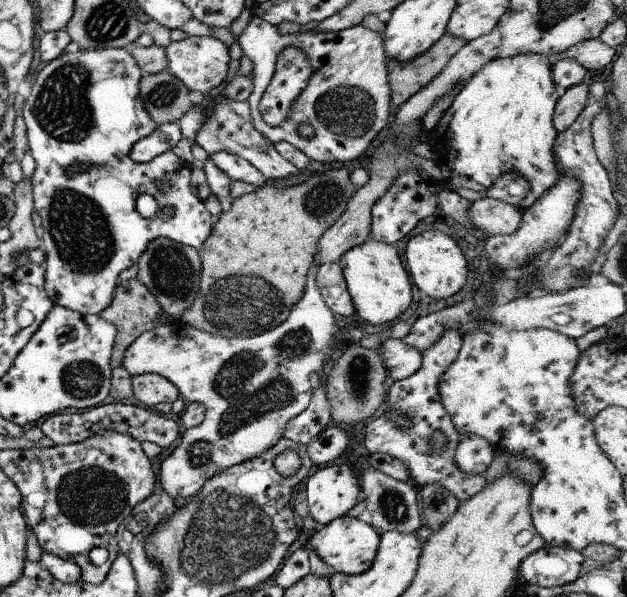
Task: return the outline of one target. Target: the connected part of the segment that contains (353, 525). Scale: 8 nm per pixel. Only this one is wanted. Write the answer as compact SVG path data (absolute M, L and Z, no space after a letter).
M344 514L341 518L324 525L322 530L309 539L308 547L315 552L330 566L335 573L344 575L360 575L374 563L379 545L381 544L380 533L371 524L366 524L358 518L351 518Z

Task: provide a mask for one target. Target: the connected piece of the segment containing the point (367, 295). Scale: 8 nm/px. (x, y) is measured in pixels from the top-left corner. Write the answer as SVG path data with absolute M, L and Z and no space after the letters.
M369 238L363 244L348 250L339 263L356 314L373 325L390 324L405 312L412 302L411 277L402 266L396 246Z

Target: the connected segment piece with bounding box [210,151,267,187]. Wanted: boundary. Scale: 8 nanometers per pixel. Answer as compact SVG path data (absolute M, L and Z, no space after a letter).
M216 152L210 155L210 159L216 164L222 173L225 173L232 182L241 181L252 184L254 187L262 187L266 178L250 162L228 152Z

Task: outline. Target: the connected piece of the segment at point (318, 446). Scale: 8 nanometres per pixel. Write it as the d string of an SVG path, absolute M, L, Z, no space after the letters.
M330 426L306 444L306 453L313 465L328 464L346 452L349 442L349 437L342 428Z

